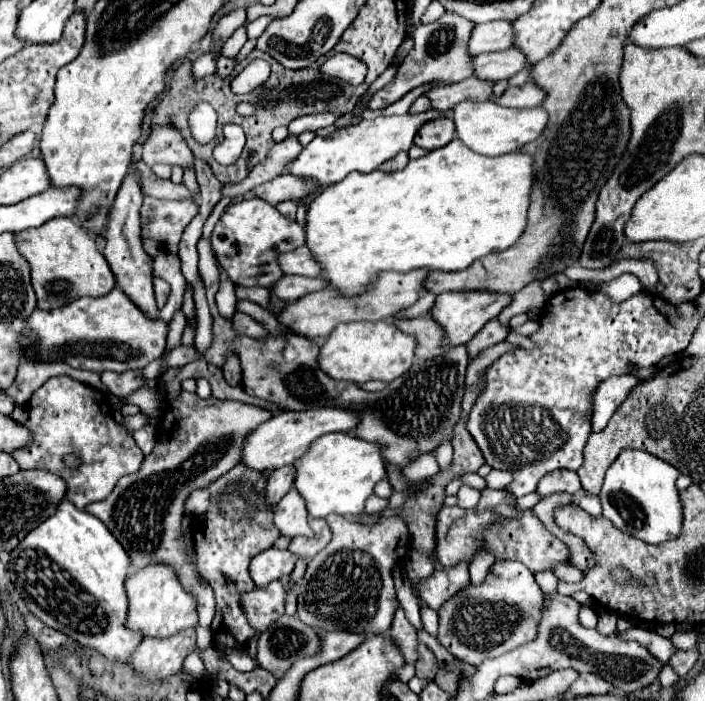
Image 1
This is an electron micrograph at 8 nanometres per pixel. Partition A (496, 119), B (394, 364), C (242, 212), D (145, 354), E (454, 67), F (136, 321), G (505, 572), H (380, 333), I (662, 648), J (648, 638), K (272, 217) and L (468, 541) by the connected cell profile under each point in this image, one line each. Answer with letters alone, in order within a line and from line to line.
A
B H
C K
D F
E
G
I J
L

